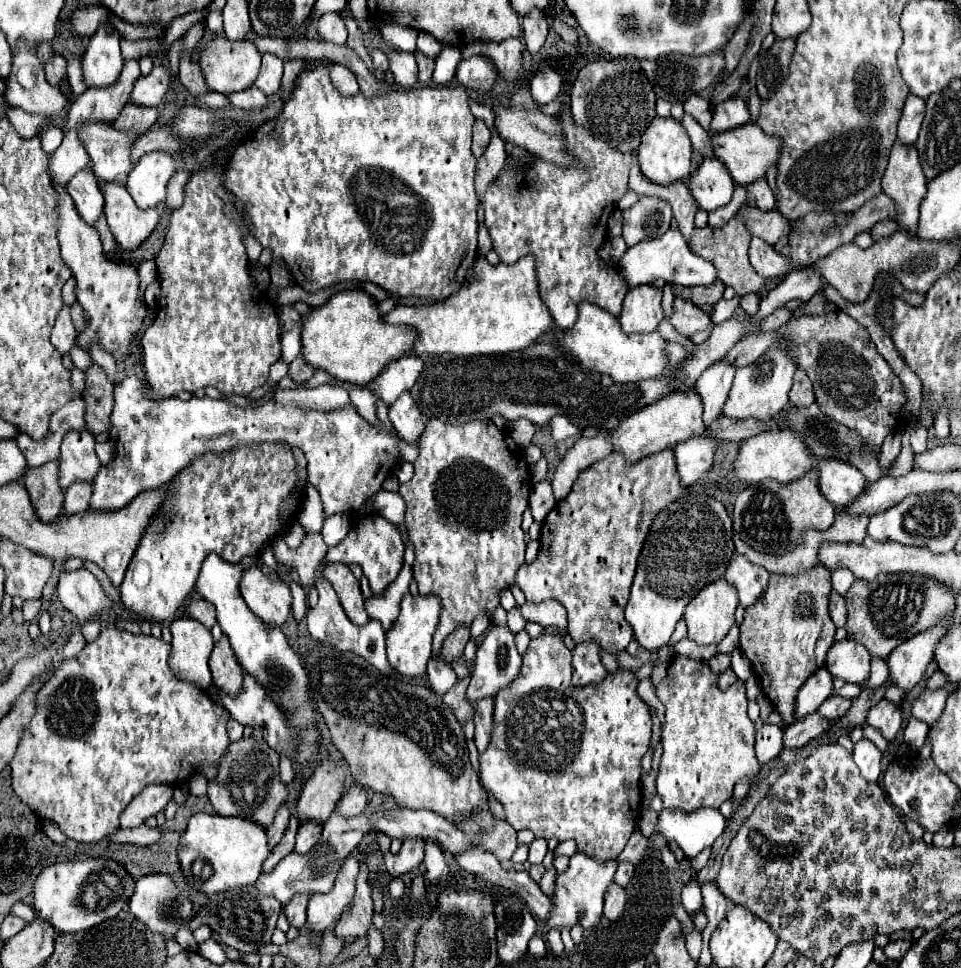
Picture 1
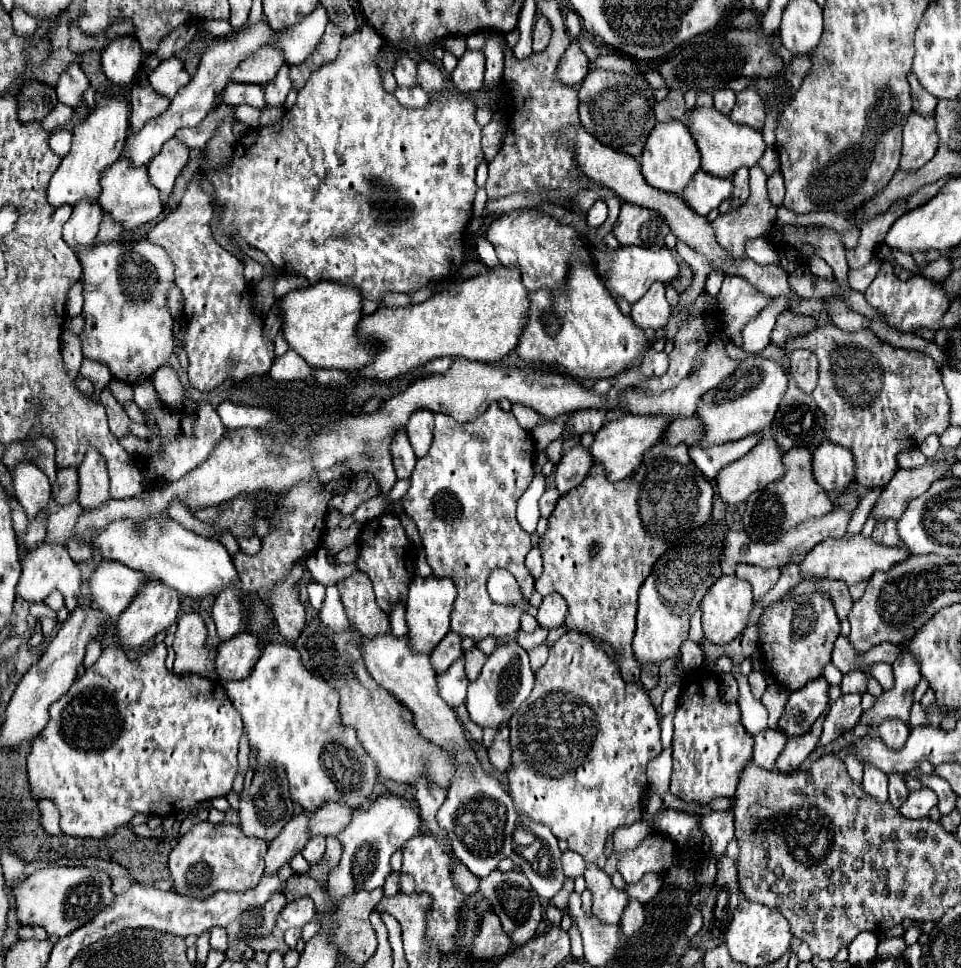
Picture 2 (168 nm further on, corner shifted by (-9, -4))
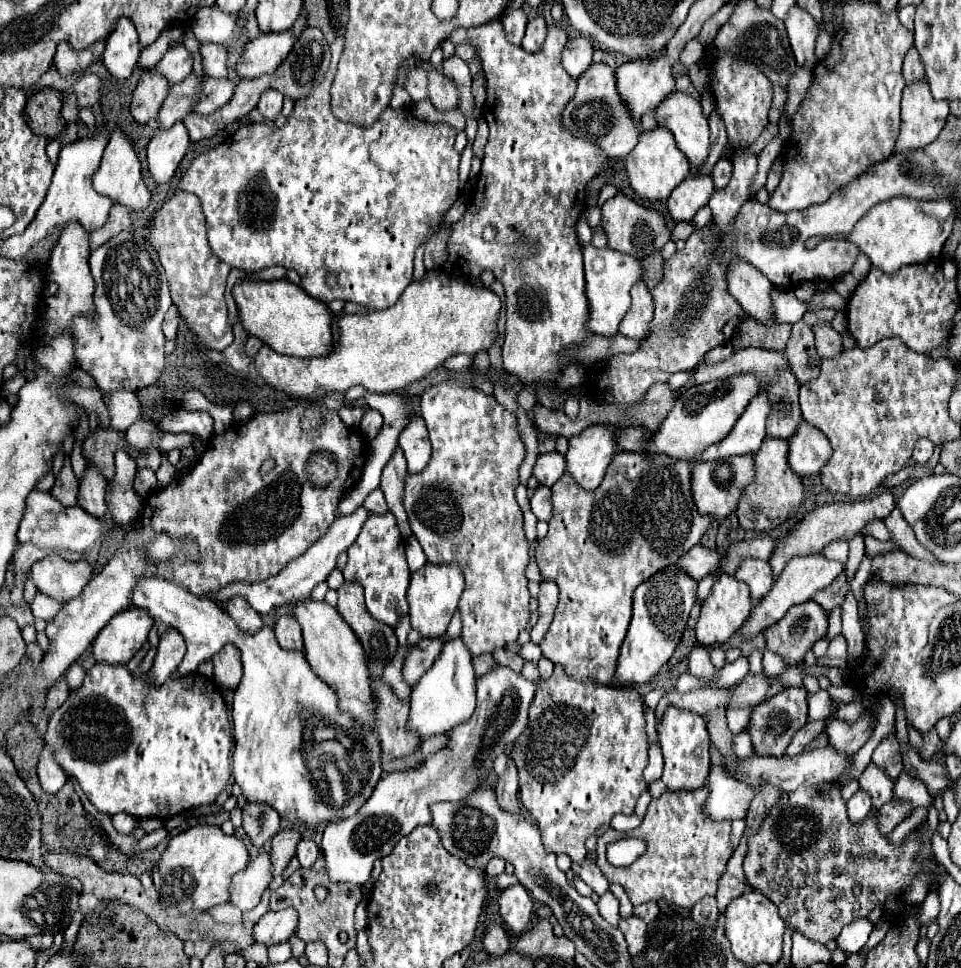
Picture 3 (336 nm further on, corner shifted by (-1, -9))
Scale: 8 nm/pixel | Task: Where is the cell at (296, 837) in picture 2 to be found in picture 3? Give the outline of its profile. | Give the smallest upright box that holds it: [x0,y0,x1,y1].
[229,851,271,913]

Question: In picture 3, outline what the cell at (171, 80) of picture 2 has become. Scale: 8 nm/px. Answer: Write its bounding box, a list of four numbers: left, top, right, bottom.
[155,45,193,83]

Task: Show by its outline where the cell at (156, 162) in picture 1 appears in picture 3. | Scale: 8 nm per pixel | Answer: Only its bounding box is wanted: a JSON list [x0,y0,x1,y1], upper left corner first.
[147,121,189,183]

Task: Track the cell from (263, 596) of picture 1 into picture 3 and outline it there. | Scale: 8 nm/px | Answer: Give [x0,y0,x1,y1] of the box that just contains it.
[275,615,303,651]

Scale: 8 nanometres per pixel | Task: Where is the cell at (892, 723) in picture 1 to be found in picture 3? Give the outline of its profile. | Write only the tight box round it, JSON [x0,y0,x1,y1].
[873,737,903,781]

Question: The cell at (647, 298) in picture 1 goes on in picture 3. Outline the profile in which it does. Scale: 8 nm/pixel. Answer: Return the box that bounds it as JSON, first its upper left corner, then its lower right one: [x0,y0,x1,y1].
[619,281,653,339]

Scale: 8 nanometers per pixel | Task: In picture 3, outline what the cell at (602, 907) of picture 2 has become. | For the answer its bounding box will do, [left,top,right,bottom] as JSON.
[597,893,619,927]

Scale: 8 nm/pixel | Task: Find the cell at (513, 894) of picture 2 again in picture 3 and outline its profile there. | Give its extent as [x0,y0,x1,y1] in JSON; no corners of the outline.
[499,883,533,935]

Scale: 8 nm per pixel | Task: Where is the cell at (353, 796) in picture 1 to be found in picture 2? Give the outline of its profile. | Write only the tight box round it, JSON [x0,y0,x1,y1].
[309,802,357,836]

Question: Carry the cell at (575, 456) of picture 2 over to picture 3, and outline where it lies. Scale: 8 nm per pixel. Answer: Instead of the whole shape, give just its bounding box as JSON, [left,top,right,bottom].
[533,451,565,487]

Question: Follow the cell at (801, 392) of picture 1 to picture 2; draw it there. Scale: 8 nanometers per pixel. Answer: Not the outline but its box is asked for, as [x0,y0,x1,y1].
[789,350,817,394]

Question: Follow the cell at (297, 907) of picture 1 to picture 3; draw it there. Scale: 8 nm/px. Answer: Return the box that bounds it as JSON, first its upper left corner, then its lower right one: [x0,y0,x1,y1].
[253,909,297,947]

